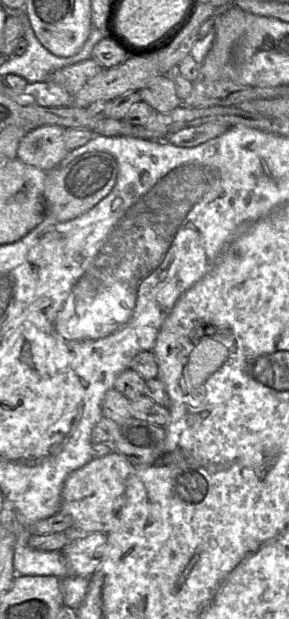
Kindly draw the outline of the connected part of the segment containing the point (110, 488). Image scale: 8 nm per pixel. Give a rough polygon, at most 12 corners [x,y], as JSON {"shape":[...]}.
{"shape":[[118,452],[66,478],[60,512],[81,533],[117,530],[132,463]]}

